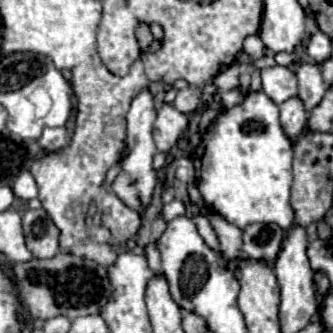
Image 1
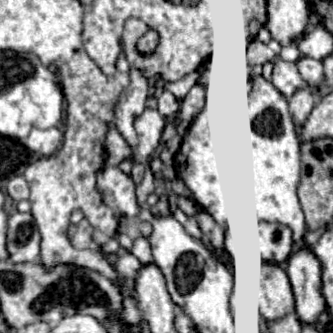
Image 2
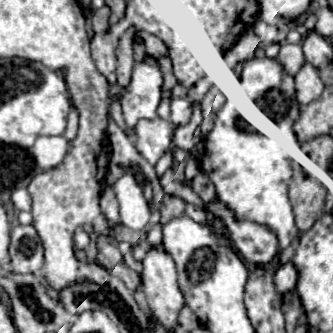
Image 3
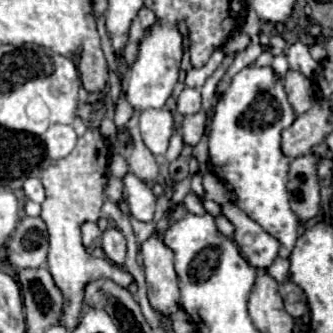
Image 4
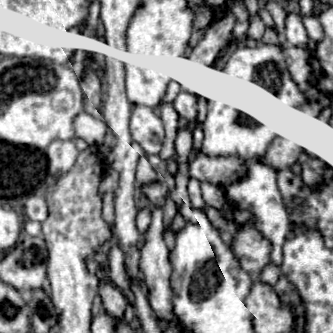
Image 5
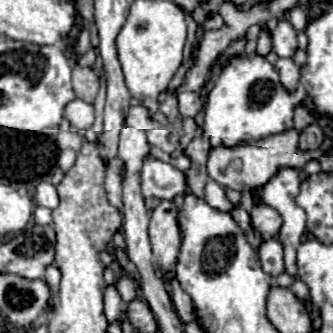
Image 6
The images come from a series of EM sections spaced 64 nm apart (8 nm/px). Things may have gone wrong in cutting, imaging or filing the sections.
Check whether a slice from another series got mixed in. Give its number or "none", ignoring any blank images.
none

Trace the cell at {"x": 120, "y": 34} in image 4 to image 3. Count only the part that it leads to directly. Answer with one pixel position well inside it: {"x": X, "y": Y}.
{"x": 118, "y": 4}

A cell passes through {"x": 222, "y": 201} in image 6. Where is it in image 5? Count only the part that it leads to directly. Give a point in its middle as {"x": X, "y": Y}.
{"x": 194, "y": 187}

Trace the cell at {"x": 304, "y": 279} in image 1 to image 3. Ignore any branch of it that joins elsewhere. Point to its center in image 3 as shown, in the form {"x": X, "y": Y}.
{"x": 285, "y": 277}

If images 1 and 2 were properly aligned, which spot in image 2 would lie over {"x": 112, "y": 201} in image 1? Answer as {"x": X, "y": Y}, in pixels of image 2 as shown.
{"x": 99, "y": 203}

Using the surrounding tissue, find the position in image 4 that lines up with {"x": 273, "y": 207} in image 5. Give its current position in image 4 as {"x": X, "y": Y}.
{"x": 282, "y": 204}

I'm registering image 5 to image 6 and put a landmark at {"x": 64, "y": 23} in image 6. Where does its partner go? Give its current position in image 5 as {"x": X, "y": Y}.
{"x": 71, "y": 11}

